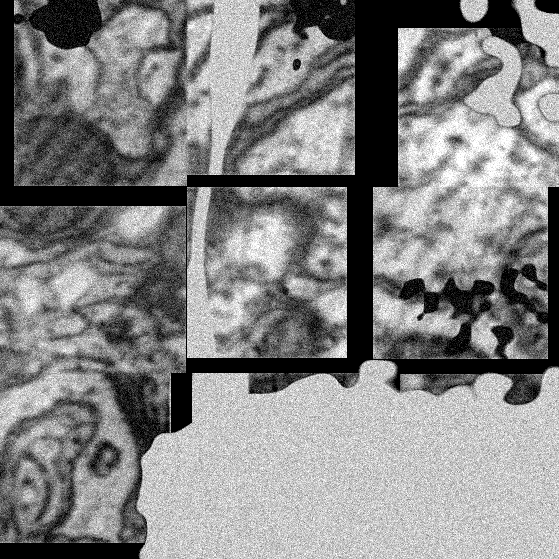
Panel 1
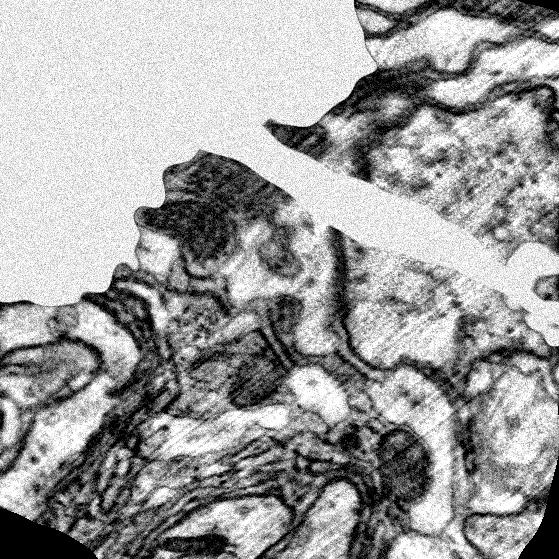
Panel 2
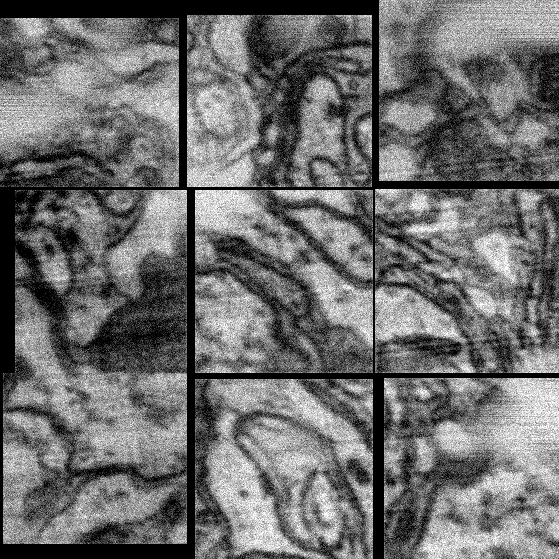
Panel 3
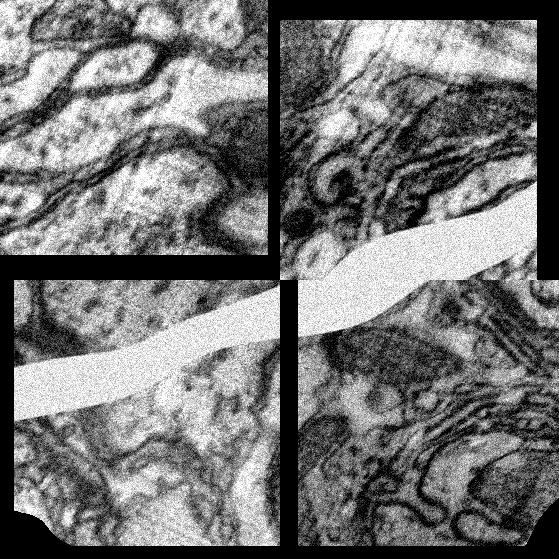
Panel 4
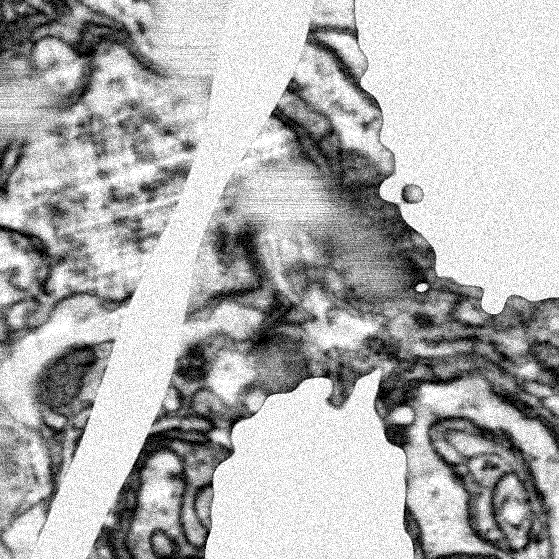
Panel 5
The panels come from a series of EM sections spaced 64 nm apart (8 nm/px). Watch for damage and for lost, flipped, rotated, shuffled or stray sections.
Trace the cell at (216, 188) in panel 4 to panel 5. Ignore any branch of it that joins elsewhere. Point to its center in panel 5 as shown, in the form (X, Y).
(125, 188)

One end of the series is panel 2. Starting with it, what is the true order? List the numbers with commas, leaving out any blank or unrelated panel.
2, 3, 5, 1, 4

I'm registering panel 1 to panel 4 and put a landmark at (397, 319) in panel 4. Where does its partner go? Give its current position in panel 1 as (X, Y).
(247, 351)

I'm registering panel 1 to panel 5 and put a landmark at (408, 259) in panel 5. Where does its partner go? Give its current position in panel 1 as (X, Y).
(146, 273)

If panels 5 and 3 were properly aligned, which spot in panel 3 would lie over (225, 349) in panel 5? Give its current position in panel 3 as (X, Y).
(392, 148)

